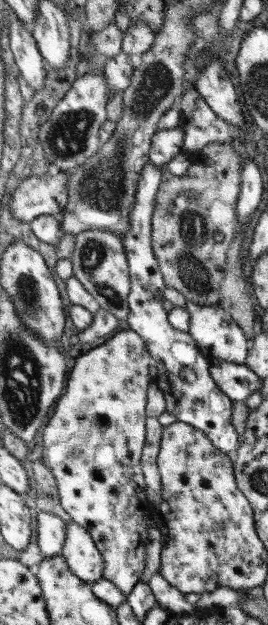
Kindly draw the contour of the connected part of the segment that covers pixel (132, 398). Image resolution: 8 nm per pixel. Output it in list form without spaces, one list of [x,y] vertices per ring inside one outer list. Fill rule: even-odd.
[[[130,329],[118,331],[106,343],[81,355],[70,372],[67,390],[51,411],[39,440],[43,447],[42,462],[57,479],[63,506],[73,522],[87,527],[100,547],[106,562],[104,578],[114,582],[127,597],[147,569],[148,518],[150,513],[156,513],[148,497],[143,464],[149,417],[148,391],[153,384],[149,370],[153,361],[148,344]]]

